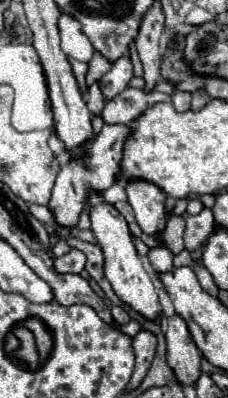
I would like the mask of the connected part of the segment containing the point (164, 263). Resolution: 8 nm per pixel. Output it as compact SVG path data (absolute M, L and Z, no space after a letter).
M166 245L152 247L146 257L148 257L148 261L150 261L150 265L152 265L152 269L156 273L168 273L168 271L172 271L172 257L174 255L170 253L170 249Z

